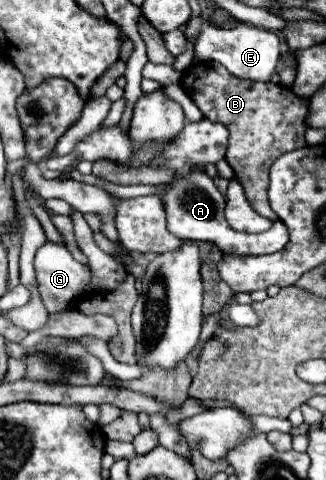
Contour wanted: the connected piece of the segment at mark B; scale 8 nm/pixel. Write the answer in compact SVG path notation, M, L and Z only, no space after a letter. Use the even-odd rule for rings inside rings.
M215 61L192 64L183 72L182 82L181 86L207 120L227 126L229 143L226 160L229 166L241 180L251 206L261 216L275 220L277 216L267 200L269 168L281 154L303 148L307 144L305 116L309 112L309 102L297 98L289 88L281 84L239 80Z

